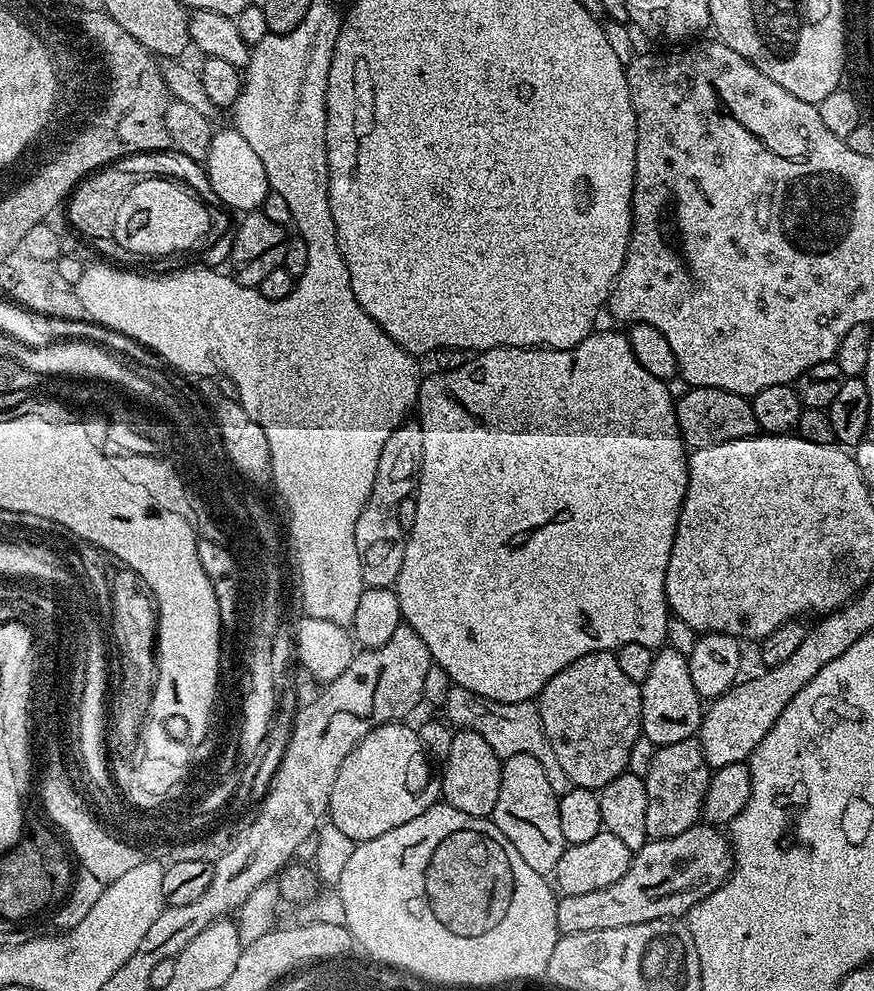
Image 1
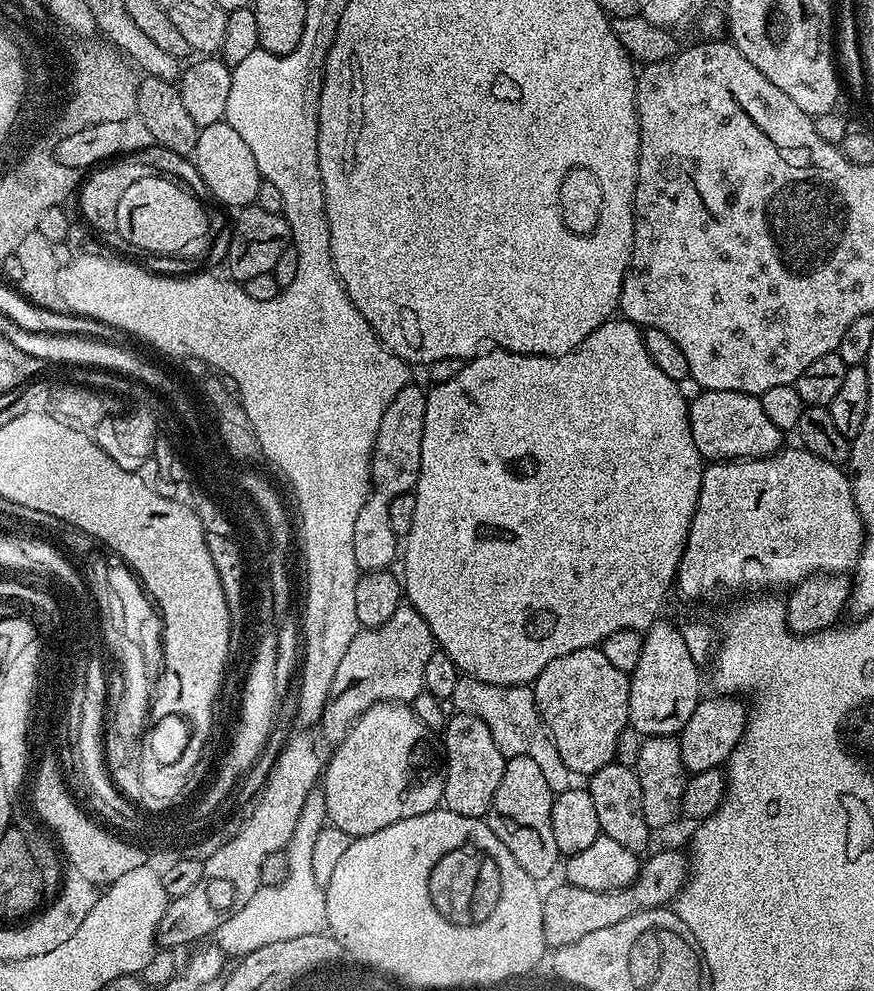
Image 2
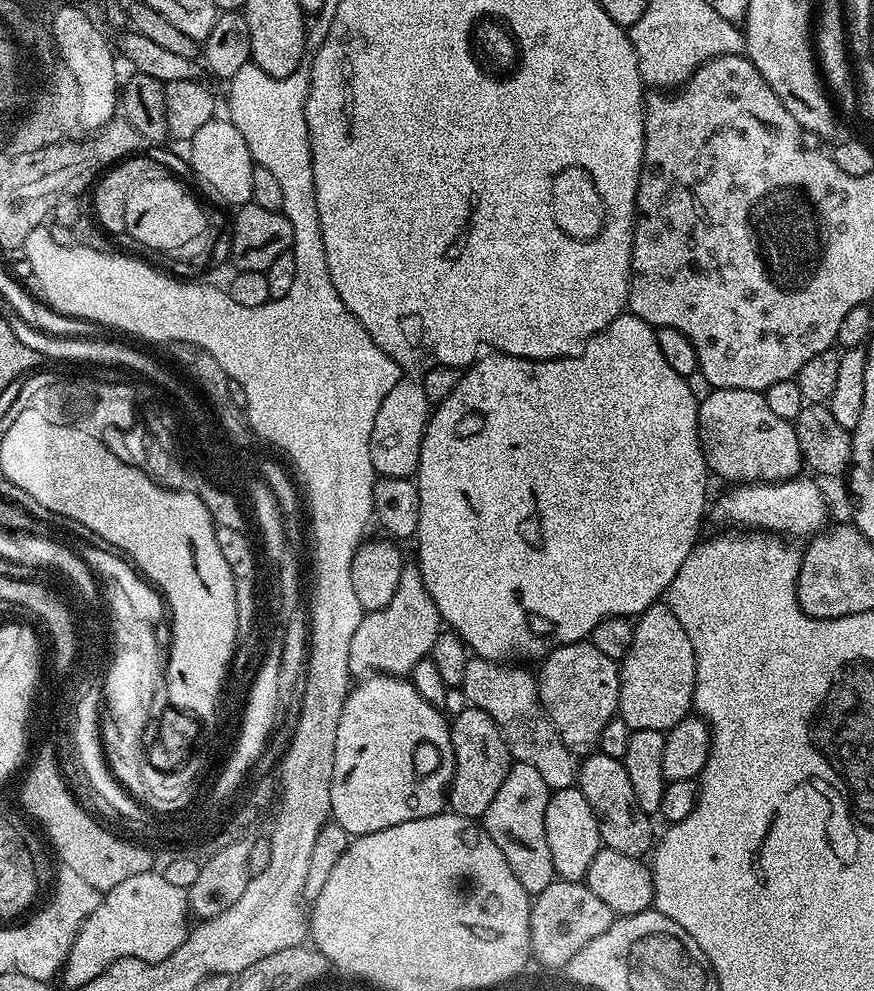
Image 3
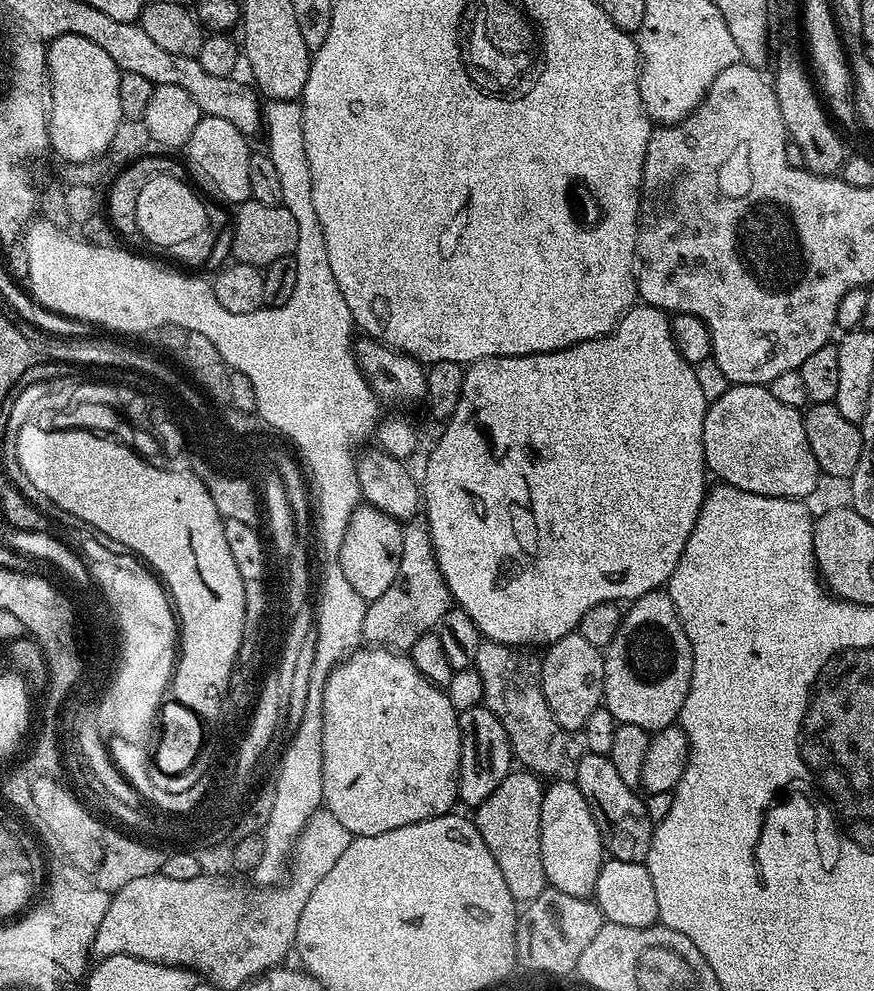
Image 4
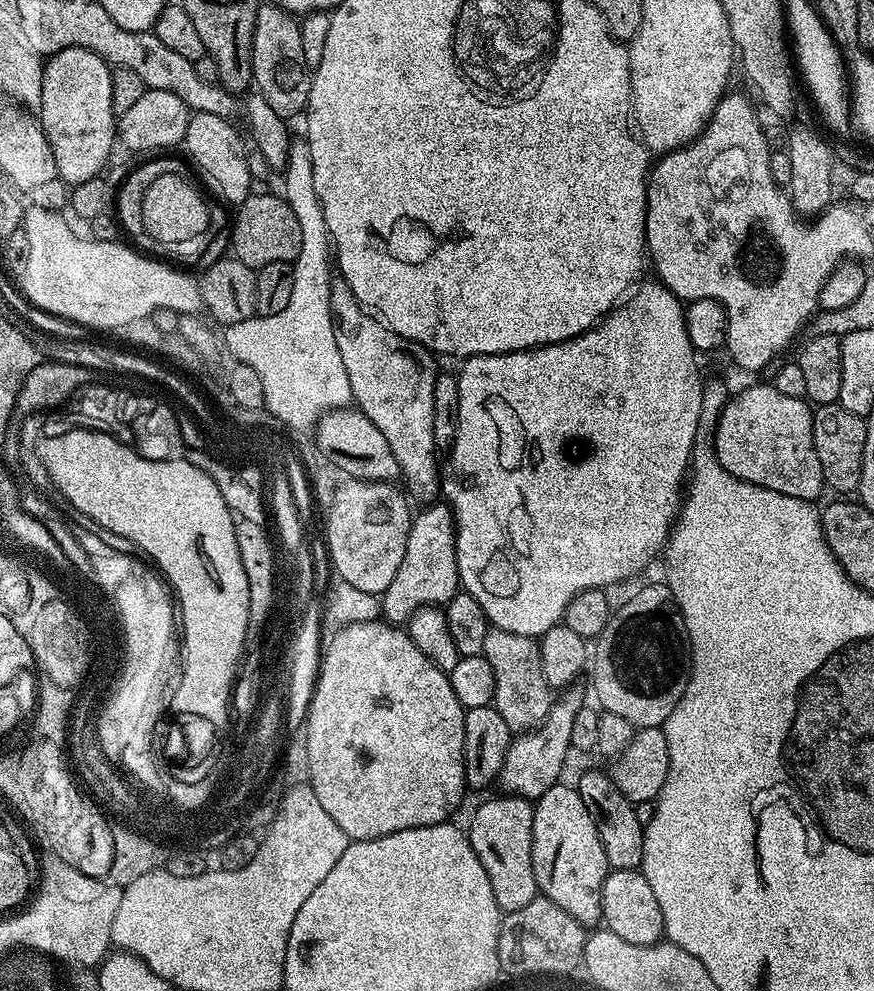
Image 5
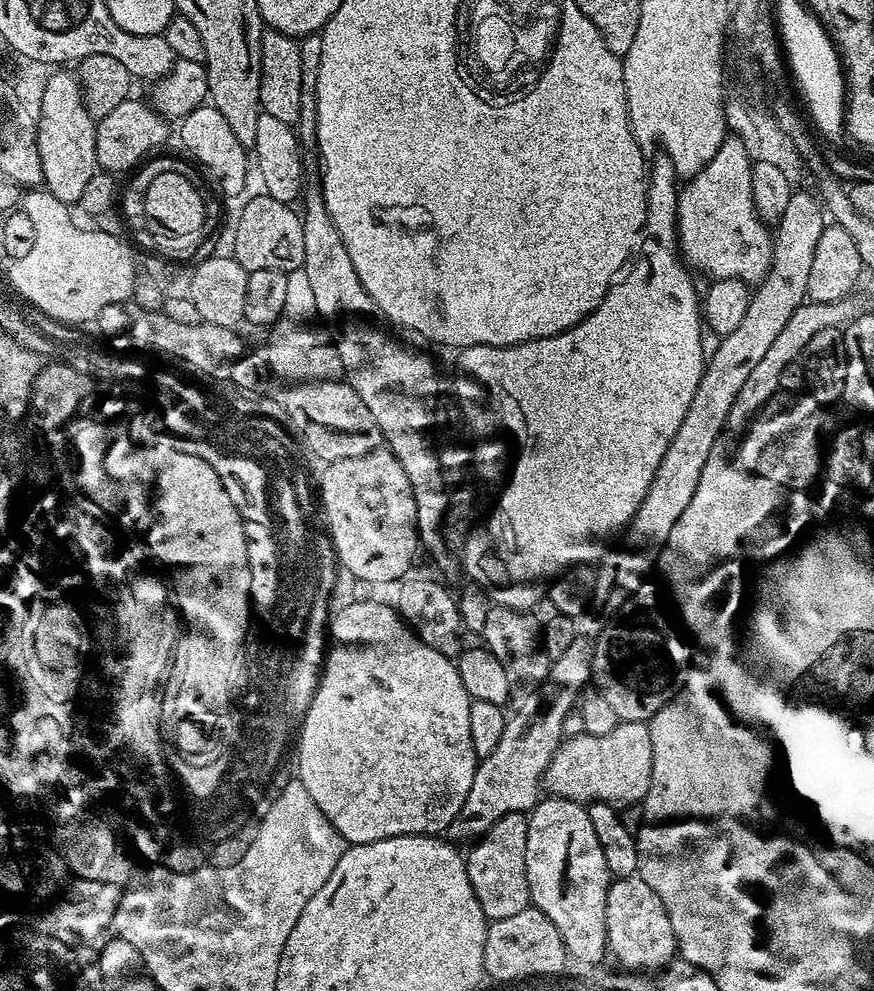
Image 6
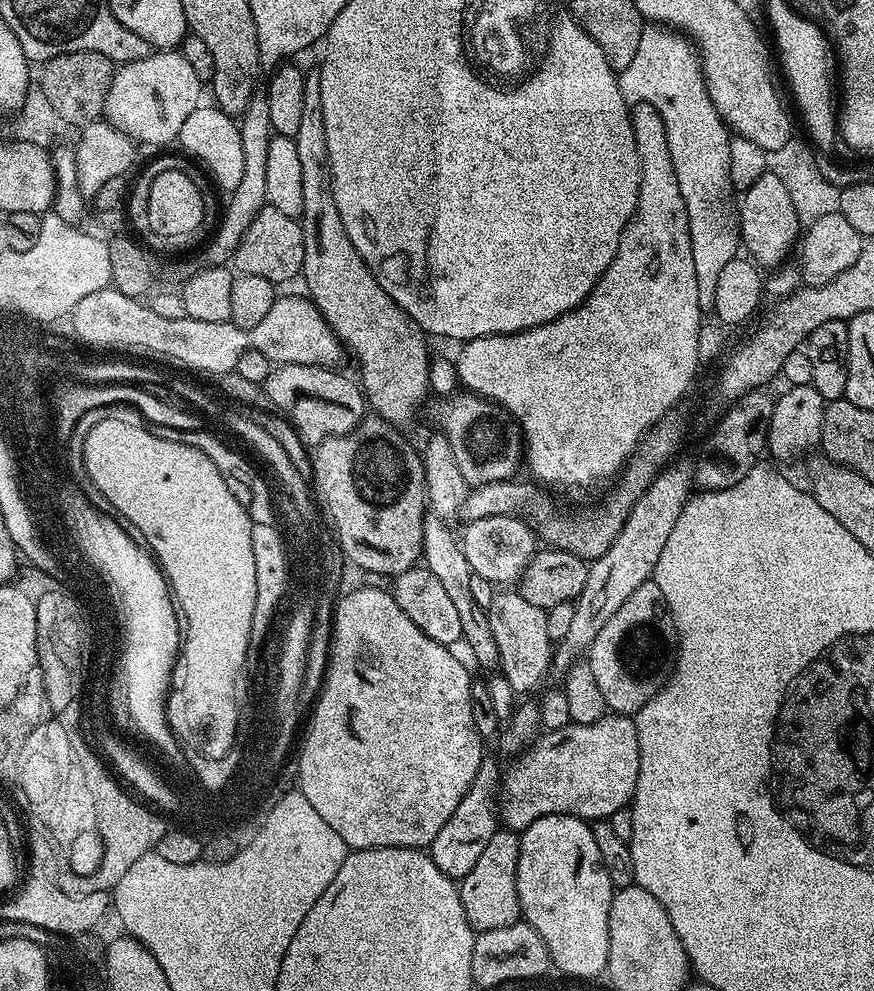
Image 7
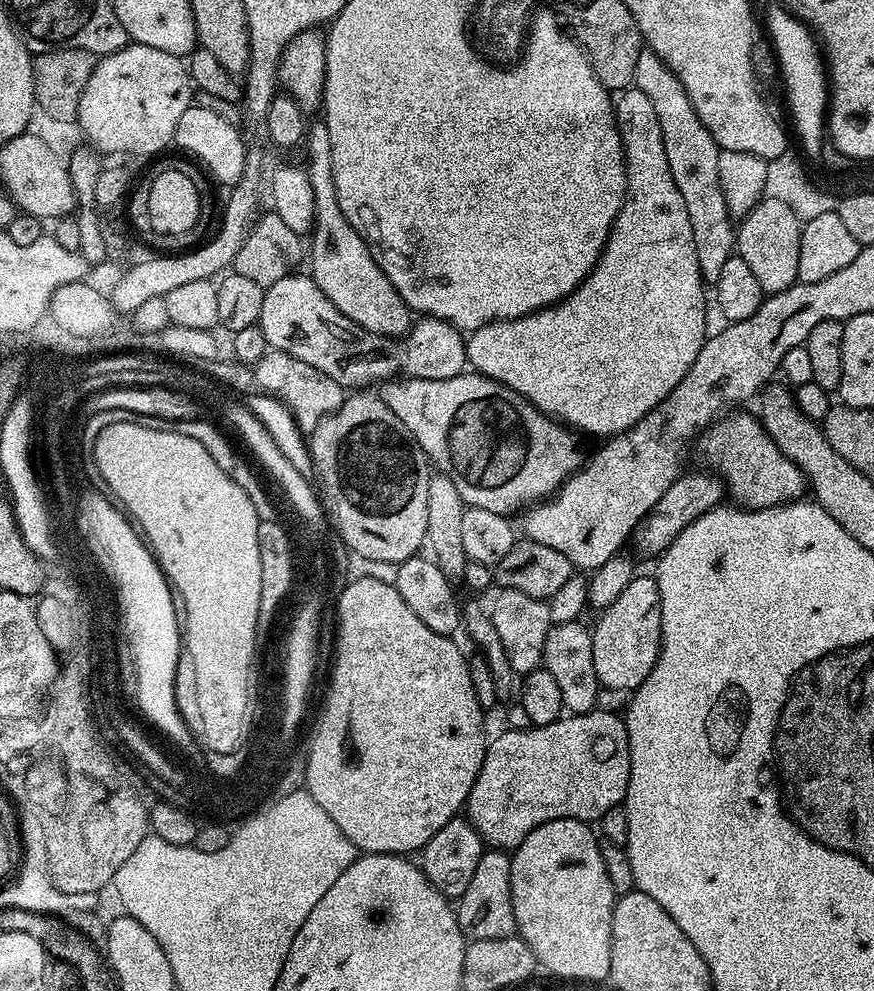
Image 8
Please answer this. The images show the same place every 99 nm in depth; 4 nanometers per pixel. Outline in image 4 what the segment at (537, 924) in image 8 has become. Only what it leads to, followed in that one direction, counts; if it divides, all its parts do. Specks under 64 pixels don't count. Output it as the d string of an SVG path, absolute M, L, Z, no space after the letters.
M553 779L544 789L542 822L540 823L542 866L546 869L546 878L551 887L562 890L562 894L574 894L588 898L595 893L600 867L606 859L604 843L598 834L594 814L590 814L590 806L586 806L586 798L582 798L582 790L578 790L578 786L571 779L564 779Z

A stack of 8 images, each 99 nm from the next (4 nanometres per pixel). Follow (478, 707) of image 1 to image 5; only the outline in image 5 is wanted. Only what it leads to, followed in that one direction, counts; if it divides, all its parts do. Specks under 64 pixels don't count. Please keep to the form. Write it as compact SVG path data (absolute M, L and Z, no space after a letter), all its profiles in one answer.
M489 627L486 634L484 658L494 672L494 694L491 703L502 714L513 734L531 732L546 718L554 703L553 693L542 674L539 643L533 637L510 634L510 630Z

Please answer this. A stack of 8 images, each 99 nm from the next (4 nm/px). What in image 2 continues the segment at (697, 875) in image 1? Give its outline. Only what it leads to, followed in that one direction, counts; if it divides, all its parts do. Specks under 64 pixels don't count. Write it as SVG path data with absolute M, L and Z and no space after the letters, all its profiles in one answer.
M674 849L656 852L649 860L645 859L640 865L636 881L630 887L620 888L617 892L599 892L598 890L582 890L582 886L574 886L560 882L557 888L544 892L542 906L542 928L547 929L548 940L554 944L566 944L579 939L585 934L595 934L606 926L615 926L622 918L630 918L639 912L651 908L663 908L671 905L676 895L683 890L688 880L690 860Z

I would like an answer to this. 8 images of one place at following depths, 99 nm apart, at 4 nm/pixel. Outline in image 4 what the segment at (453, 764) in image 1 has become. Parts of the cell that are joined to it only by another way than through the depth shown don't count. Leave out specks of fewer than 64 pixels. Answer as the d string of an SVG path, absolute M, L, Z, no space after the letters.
M477 706L459 713L460 717L460 777L458 778L458 800L461 805L469 804L472 810L480 807L498 786L502 778L513 771L514 757L506 726L498 722L489 708Z

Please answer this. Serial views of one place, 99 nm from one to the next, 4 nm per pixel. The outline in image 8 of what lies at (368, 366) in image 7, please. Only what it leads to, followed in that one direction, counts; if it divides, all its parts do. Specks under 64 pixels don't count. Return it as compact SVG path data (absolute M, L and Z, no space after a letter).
M323 119L307 125L302 148L308 151L306 171L310 178L310 190L314 192L314 222L310 233L310 260L312 256L312 281L358 326L371 332L379 332L385 338L399 338L408 331L414 316L408 303L400 297L398 290L382 274L378 262L370 254L366 242L350 226L342 206L338 206L338 186L334 186L334 154L330 154L330 130L326 130Z

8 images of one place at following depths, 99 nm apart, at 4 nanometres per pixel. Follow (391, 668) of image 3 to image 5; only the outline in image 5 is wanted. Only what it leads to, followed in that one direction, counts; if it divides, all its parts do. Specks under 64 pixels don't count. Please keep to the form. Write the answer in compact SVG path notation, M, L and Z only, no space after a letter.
M432 502L421 512L417 511L412 518L410 534L406 534L406 554L402 554L402 562L398 566L398 574L394 574L394 582L382 594L382 616L389 624L397 626L407 625L408 619L419 608L431 608L447 604L454 594L461 591L460 575L450 562L456 558L456 520L452 516L452 510L444 502Z

